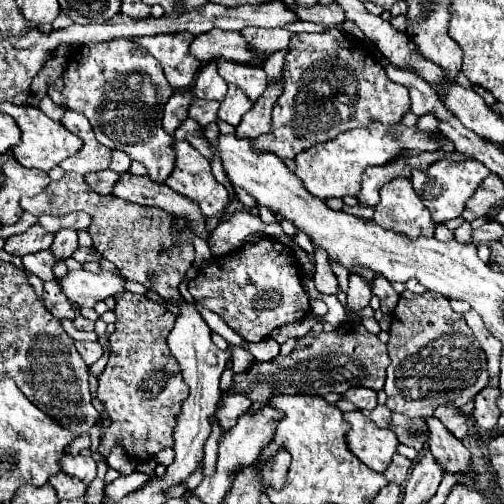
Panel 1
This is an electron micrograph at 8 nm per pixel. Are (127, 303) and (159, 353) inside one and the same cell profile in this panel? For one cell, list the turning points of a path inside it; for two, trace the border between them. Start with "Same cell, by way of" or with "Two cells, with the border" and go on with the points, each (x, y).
Same cell, by way of (143, 330)

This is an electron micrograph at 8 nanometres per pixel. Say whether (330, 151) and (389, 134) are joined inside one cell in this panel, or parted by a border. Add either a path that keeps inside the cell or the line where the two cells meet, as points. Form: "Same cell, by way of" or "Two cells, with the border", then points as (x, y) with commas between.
Same cell, by way of (344, 157), (380, 145)

